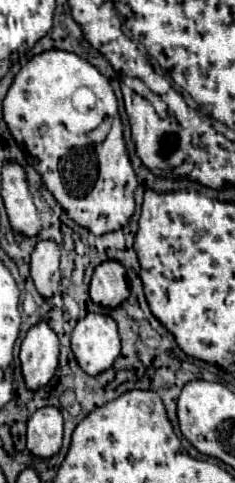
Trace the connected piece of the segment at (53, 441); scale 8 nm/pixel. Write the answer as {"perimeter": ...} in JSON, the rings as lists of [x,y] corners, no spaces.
{"perimeter":[[[57,407],[37,409],[27,423],[27,449],[41,457],[53,457],[61,449],[63,439],[63,415]]]}

